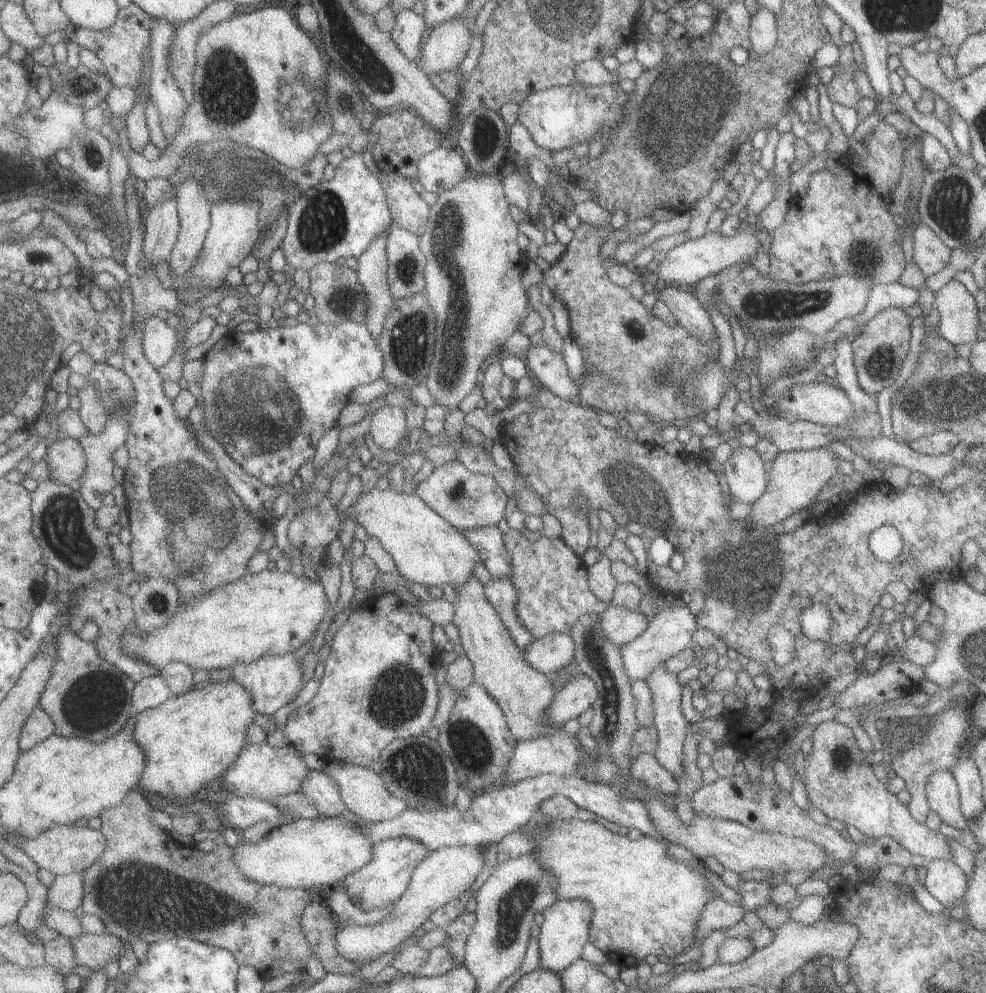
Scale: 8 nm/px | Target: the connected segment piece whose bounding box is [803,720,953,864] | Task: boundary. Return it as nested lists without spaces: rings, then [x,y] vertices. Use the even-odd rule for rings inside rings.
[[[837,720],[821,722],[810,740],[813,746],[812,752],[805,758],[803,785],[807,788],[807,797],[813,808],[824,812],[829,819],[838,819],[846,825],[852,824],[866,836],[876,838],[889,836],[912,855],[924,857],[925,864],[934,859],[952,860],[951,846],[947,837],[927,827],[925,822],[917,823],[909,813],[908,807],[897,799],[897,795],[891,794],[886,789],[887,785],[876,777],[871,765],[863,761],[851,724],[845,725]]]

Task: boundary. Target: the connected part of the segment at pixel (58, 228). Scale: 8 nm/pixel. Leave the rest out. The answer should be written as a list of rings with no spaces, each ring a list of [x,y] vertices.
[[[45,210],[42,214],[41,228],[48,236],[57,237],[66,244],[78,257],[80,268],[86,271],[93,269],[93,257],[88,253],[87,243],[80,240],[64,218],[53,210]]]

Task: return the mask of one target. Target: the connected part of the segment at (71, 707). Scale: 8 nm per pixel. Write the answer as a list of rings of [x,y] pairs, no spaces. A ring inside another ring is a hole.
[[[71,626],[60,632],[57,643],[59,664],[42,700],[43,709],[57,724],[57,734],[101,743],[122,732],[136,716],[131,696],[138,682],[107,661],[100,654],[96,640],[84,640]]]

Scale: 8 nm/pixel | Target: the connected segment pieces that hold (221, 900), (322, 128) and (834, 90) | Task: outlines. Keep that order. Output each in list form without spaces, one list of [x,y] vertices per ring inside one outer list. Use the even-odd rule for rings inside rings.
[[[140,788],[134,789],[120,804],[111,806],[107,808],[106,811],[102,812],[103,827],[101,830],[104,831],[104,834],[108,837],[109,847],[104,851],[102,858],[96,861],[96,864],[93,864],[83,872],[86,892],[82,907],[86,913],[98,915],[107,924],[108,932],[121,939],[124,938],[126,941],[131,942],[137,939],[143,939],[151,945],[156,942],[156,940],[166,940],[176,936],[196,938],[196,940],[202,940],[202,942],[206,942],[206,944],[214,944],[214,946],[220,946],[220,948],[230,948],[238,957],[238,961],[241,965],[252,965],[262,970],[262,972],[263,968],[270,966],[270,958],[272,958],[272,956],[282,956],[284,952],[288,952],[288,962],[298,960],[300,964],[308,964],[308,962],[312,960],[315,950],[307,934],[304,932],[303,914],[314,900],[319,899],[315,891],[308,889],[282,890],[282,888],[272,888],[272,886],[262,886],[262,884],[258,884],[258,882],[252,882],[252,880],[248,880],[248,878],[240,872],[240,867],[236,864],[234,859],[234,847],[228,845],[222,847],[218,846],[212,852],[207,853],[200,851],[197,846],[191,847],[183,845],[174,839],[170,833],[165,831],[157,822],[154,822],[152,814],[154,814],[154,808],[152,808],[152,804],[148,802]]]
[[[265,5],[257,7],[256,10],[250,12],[249,14],[242,14],[241,10],[238,16],[232,17],[227,21],[222,21],[218,26],[215,26],[212,30],[209,30],[206,34],[203,34],[198,43],[198,66],[195,70],[195,101],[191,104],[191,107],[188,109],[187,115],[183,120],[179,135],[173,140],[173,143],[170,143],[167,146],[167,149],[164,150],[161,157],[156,161],[148,161],[146,156],[142,155],[140,151],[137,151],[132,144],[130,143],[130,138],[128,138],[129,132],[127,129],[121,129],[121,141],[124,154],[127,156],[131,164],[132,174],[134,174],[138,180],[141,180],[142,183],[145,183],[149,180],[162,177],[169,179],[171,176],[176,176],[178,173],[176,170],[180,170],[180,166],[184,165],[184,158],[186,158],[186,152],[188,148],[194,144],[194,142],[209,143],[212,141],[219,141],[224,139],[232,139],[241,145],[248,145],[253,149],[261,150],[262,152],[268,153],[270,156],[273,156],[276,160],[279,160],[282,164],[292,167],[293,169],[299,169],[306,167],[308,163],[311,163],[316,155],[319,154],[322,144],[330,138],[330,136],[336,136],[336,124],[334,124],[334,119],[332,118],[332,112],[330,112],[330,70],[333,67],[329,67],[332,62],[327,61],[324,58],[324,53],[320,52],[320,48],[316,46],[316,42],[312,40],[312,36],[308,34],[308,31],[305,31],[301,27],[299,20],[296,20],[286,8]],[[304,72],[320,72],[320,76],[324,76],[324,72],[328,72],[328,86],[316,86],[314,80],[304,74]]]
[[[852,60],[852,66],[847,69],[838,69],[838,66],[834,66],[835,75],[832,81],[827,84],[830,104],[838,103],[857,109],[858,102],[864,98],[855,85],[854,74],[858,70],[862,70],[862,64],[859,68],[855,60]]]

